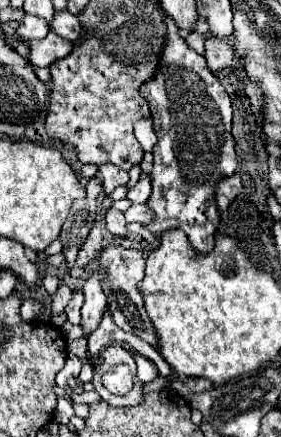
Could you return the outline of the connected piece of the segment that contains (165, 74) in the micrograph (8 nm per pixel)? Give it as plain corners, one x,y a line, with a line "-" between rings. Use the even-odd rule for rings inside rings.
169,17
165,23
169,33
157,77
141,87
141,95
151,107
153,127
159,137
153,147
153,193
149,197
149,205
157,219
147,225
147,229
151,233
163,233
173,227
183,229
199,253
209,253
219,225
213,185
217,179
233,175
237,167
231,137
231,99
219,79
209,71
205,57
187,47

